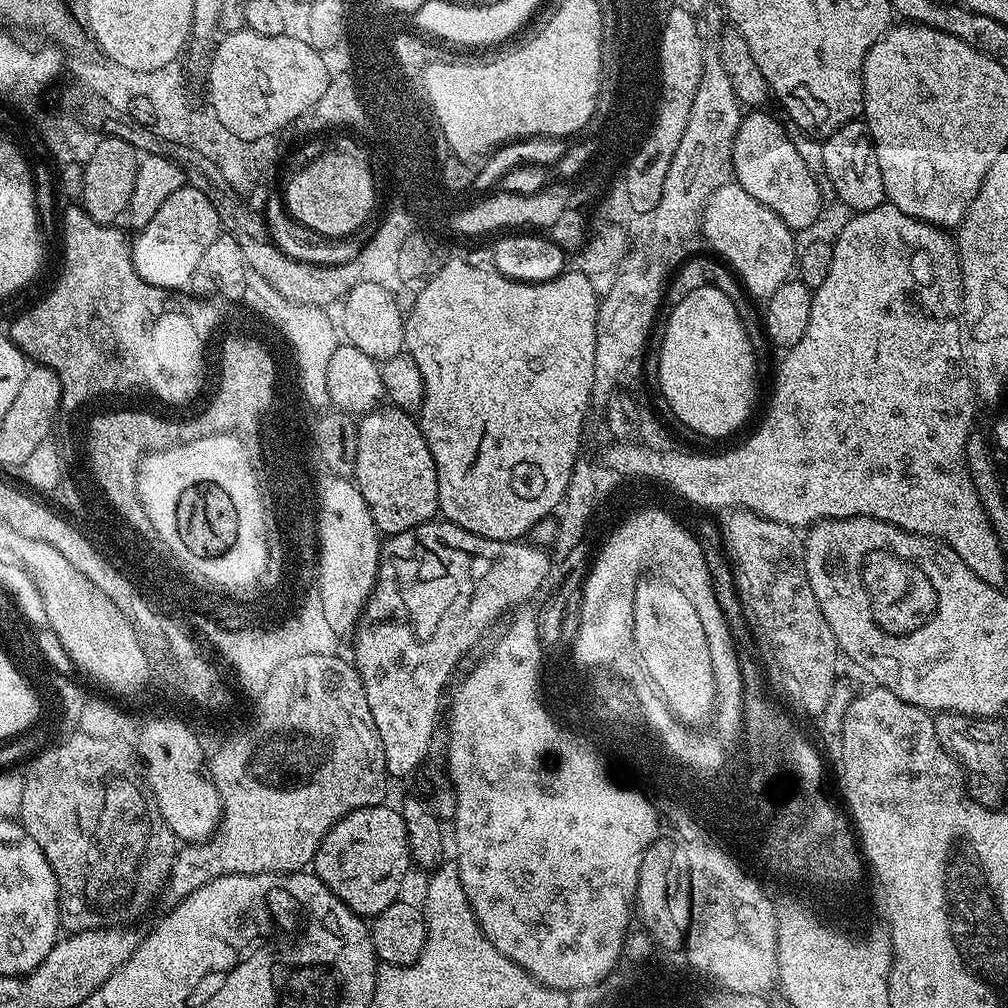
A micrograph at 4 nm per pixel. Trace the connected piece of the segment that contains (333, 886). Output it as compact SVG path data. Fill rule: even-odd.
M386 807L381 808L355 808L346 814L322 838L316 857L311 867L322 883L341 900L348 909L361 918L374 918L386 906L395 904L401 899L404 888L404 879L408 876L410 865L410 849L408 846L408 833L403 820L396 819L396 814L389 812Z

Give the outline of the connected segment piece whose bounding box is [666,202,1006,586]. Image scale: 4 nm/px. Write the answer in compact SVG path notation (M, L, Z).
M887 202L874 210L855 213L851 218L853 220L837 234L832 244L832 254L838 254L842 274L842 320L809 322L806 334L802 334L799 342L783 353L784 361L776 372L776 385L772 388L768 413L765 414L760 429L749 438L748 444L730 449L725 456L697 454L690 460L686 456L680 456L680 460L668 460L666 477L680 492L699 501L703 510L724 508L723 510L757 512L759 516L788 524L797 530L807 529L822 519L841 520L865 516L893 524L919 536L931 536L934 540L949 544L962 558L962 562L966 562L966 566L970 566L970 570L974 570L974 574L982 578L982 582L1003 585L1006 556L1000 551L1000 543L990 526L986 510L974 490L972 479L968 477L968 463L964 457L966 442L973 431L972 420L977 413L971 408L971 396L966 390L965 382L959 378L960 348L956 327L962 323L962 289L956 241L945 229L927 224L925 220L915 220L910 214L902 214L898 206Z

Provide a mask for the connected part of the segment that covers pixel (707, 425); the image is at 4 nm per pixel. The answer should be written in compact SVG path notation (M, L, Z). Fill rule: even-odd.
M707 284L692 289L682 302L671 305L670 311L664 336L659 337L658 391L664 395L669 410L690 431L700 436L728 436L738 431L747 422L756 400L756 352L752 349L753 337L744 329L734 302L713 284Z

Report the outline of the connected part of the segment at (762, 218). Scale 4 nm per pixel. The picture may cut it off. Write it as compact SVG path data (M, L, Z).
M735 182L724 184L704 203L698 228L704 231L704 240L713 248L715 255L731 268L744 285L749 296L757 301L767 301L769 296L789 279L798 260L798 243L793 229L787 228L762 202L750 198L746 190Z

